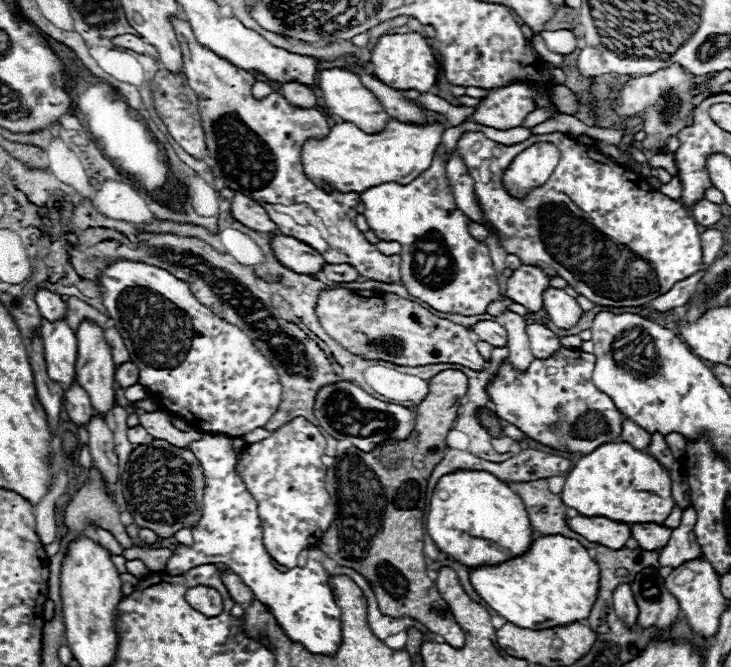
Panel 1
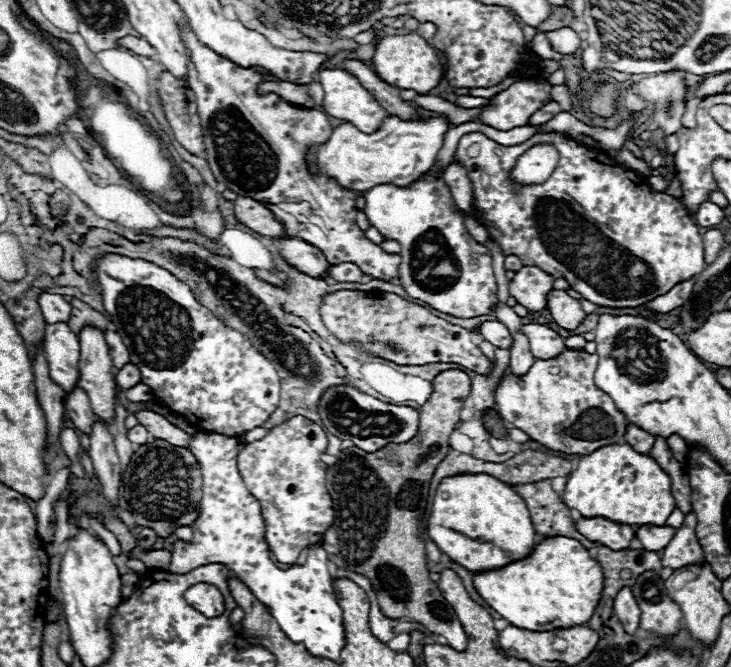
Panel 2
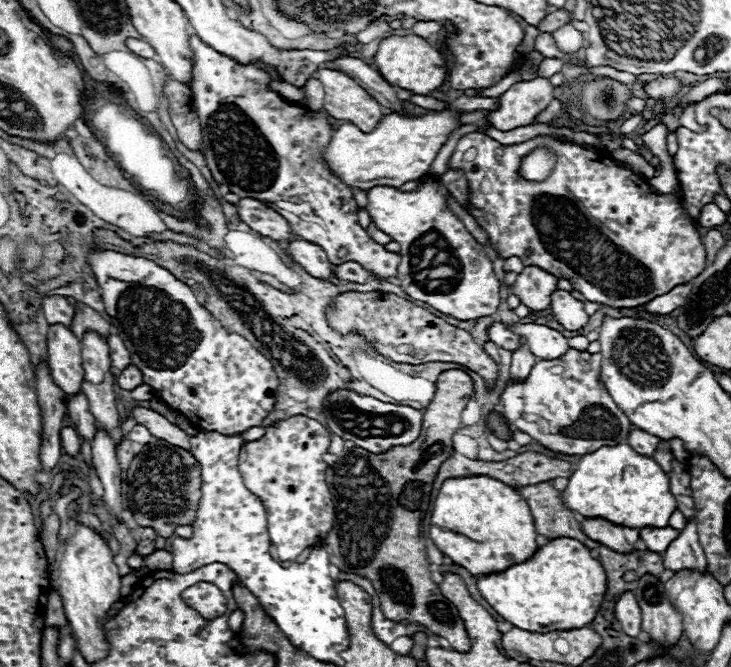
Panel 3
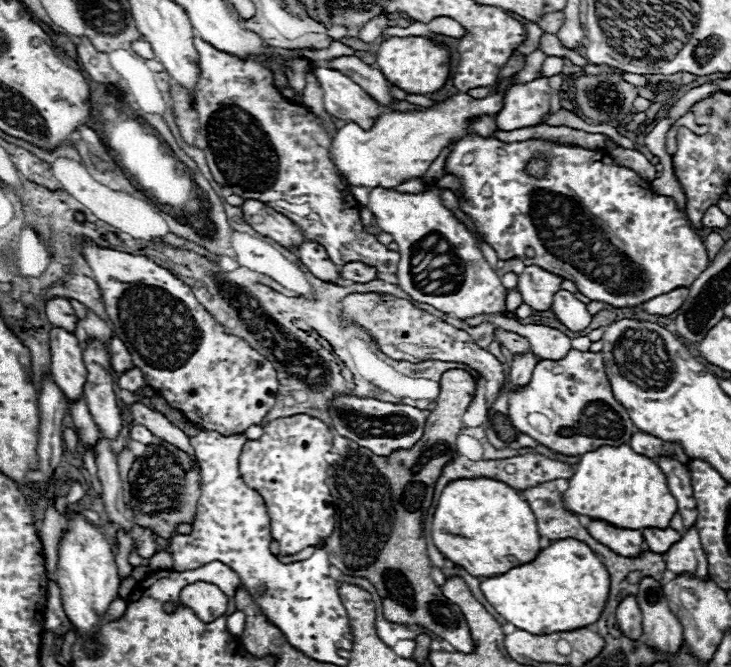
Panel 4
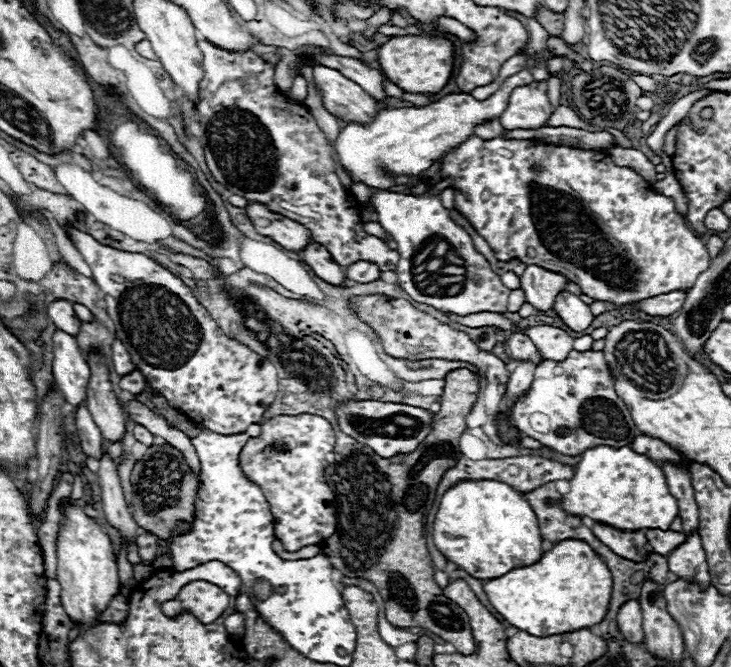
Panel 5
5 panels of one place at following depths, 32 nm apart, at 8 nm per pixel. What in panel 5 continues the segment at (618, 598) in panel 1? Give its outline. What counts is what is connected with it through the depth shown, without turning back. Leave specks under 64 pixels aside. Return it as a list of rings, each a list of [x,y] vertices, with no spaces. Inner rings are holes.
[[[628,600],[620,606],[618,628],[630,642],[642,642],[642,608],[636,600]]]

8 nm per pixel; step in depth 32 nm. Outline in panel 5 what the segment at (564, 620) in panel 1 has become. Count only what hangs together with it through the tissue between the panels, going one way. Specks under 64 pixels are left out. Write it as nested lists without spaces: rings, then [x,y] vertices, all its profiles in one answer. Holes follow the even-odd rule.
[[[562,540],[542,552],[536,564],[514,568],[500,578],[486,580],[482,588],[490,604],[508,624],[532,636],[550,636],[598,624],[608,610],[612,574],[586,542]]]

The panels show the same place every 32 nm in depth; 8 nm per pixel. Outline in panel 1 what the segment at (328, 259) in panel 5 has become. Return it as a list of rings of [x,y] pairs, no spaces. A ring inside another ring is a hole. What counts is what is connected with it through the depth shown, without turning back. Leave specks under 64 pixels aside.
[[[270,234],[268,240],[276,260],[292,272],[312,276],[320,272],[322,264],[326,264],[324,258],[320,258],[320,254],[316,254],[316,250],[312,250],[310,246],[304,246],[304,242],[296,242],[294,238],[282,234]]]

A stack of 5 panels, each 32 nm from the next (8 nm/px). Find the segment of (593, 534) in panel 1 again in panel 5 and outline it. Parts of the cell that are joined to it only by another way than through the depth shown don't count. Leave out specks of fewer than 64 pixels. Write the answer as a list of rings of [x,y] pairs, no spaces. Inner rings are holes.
[[[596,522],[592,526],[592,534],[604,542],[612,552],[620,554],[622,558],[644,558],[648,554],[646,550],[646,536],[642,530],[630,532],[630,530],[616,530],[612,526],[606,526],[602,522]]]

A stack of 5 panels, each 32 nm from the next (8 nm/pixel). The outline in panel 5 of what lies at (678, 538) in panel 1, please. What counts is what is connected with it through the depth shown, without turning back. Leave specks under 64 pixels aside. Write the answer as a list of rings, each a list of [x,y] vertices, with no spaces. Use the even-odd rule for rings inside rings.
[[[698,532],[686,536],[686,540],[676,546],[668,556],[668,570],[686,580],[698,580],[702,586],[710,584],[710,572],[706,562],[706,552],[702,548]]]

